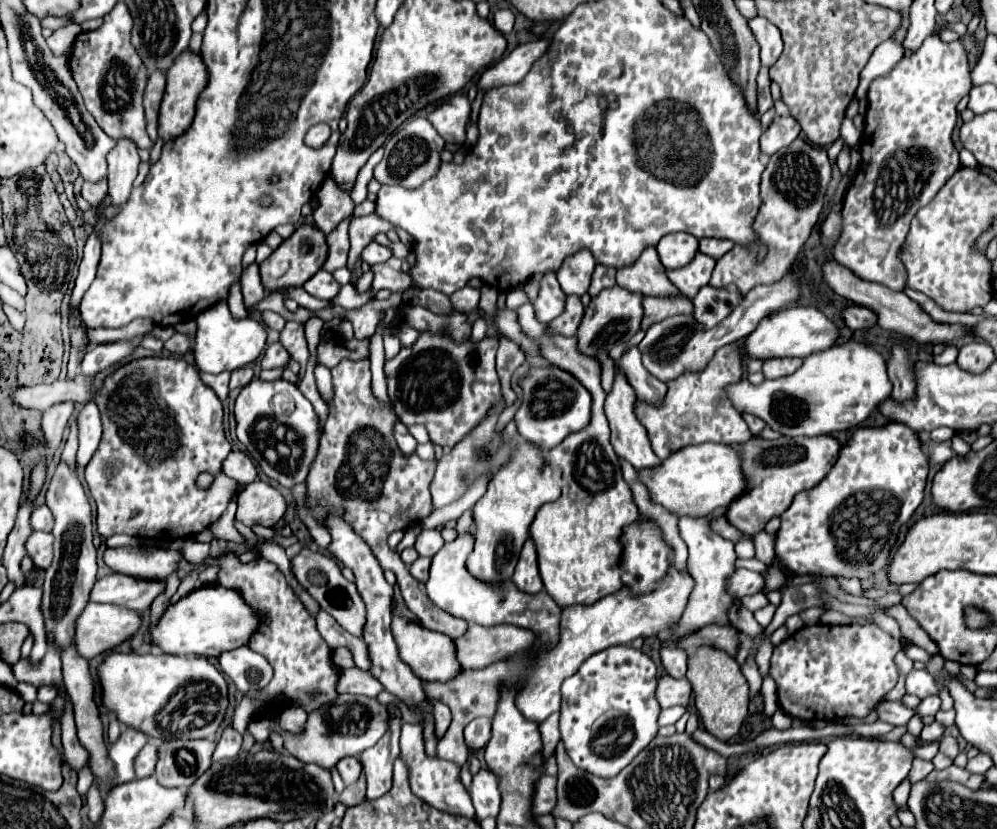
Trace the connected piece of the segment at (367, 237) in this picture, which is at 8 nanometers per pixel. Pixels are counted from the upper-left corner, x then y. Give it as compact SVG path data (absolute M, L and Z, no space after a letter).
M375 214L369 216L353 216L353 220L349 222L349 238L351 238L351 252L349 252L349 262L347 268L351 270L355 260L361 256L361 250L365 248L365 244L369 244L373 240L373 236L377 232L389 232L393 230L393 226L385 220L381 220Z

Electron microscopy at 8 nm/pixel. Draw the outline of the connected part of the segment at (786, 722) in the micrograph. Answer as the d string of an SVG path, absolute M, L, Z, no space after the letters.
M777 710L777 712L773 714L773 718L771 718L771 720L773 720L773 726L775 726L777 730L781 730L781 732L783 732L783 730L789 730L789 728L791 728L791 724L793 724L793 718L791 718L791 716L787 716L787 714L785 714L785 712L781 712L781 710Z

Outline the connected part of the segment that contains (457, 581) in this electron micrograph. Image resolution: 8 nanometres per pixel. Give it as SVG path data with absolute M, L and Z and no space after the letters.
M473 528L467 534L457 536L453 542L445 542L445 546L433 556L431 572L429 572L429 580L427 580L427 596L431 598L431 602L435 606L439 606L441 610L449 612L451 616L463 618L463 620L473 622L473 624L481 624L481 626L515 624L519 628L527 628L527 630L537 634L533 648L541 646L545 650L547 644L549 644L549 648L553 648L557 644L557 638L559 638L561 608L555 604L555 610L553 610L551 596L543 590L541 596L545 600L545 606L541 608L541 612L527 612L527 602L529 602L531 594L517 590L513 582L489 584L483 580L477 580L467 570L465 562L467 562L467 556L471 550L473 550Z

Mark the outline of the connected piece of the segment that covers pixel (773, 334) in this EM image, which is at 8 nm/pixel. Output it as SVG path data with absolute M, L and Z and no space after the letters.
M793 306L793 308L783 308L773 312L771 316L765 316L759 326L743 340L741 348L747 356L759 358L759 360L769 360L769 358L807 358L813 352L825 350L833 346L837 340L837 328L835 324L825 318L817 308L811 306Z

